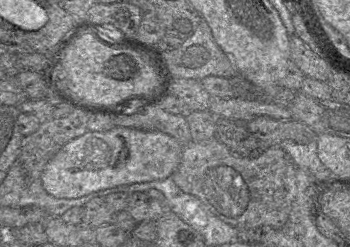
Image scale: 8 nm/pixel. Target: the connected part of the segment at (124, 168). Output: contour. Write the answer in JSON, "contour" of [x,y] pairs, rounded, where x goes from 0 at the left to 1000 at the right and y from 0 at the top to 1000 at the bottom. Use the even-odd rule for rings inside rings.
{"contour":[[[329,510],[311,530],[249,530],[189,579],[131,664],[114,729],[134,781],[160,802],[226,802],[309,761],[429,737],[489,717],[509,676],[523,587],[491,551],[443,526]]]}

